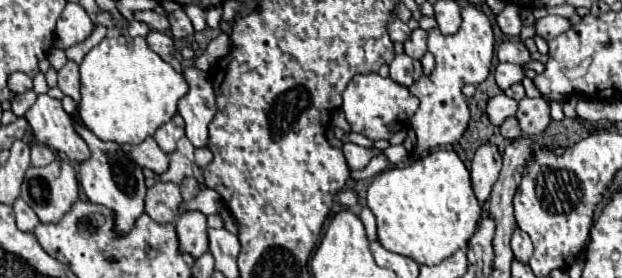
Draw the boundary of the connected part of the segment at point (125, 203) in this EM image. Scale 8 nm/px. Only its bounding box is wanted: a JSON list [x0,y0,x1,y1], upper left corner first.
[76,124,146,236]

